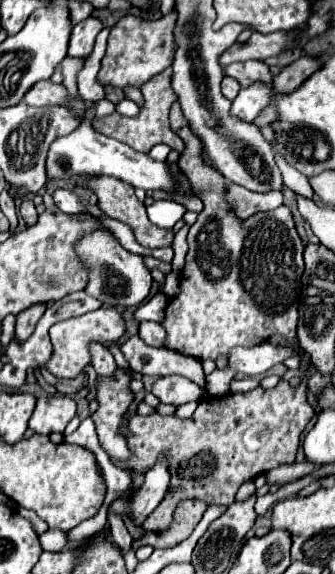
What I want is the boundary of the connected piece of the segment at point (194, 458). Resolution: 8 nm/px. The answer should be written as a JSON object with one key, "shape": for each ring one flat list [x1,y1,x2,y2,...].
{"shape":[[303,380,299,388,291,388,289,382,279,382,272,389,255,388,245,394,230,393,213,400,205,398,187,420,175,416,133,416,129,420,129,448,133,450,133,460,129,466,123,462,115,464,145,472,155,464,159,452,169,450,171,458,171,488,163,502,147,516,143,528,149,532,169,530,175,508,185,500,229,506,235,502,235,494,245,480,265,474,279,464,293,462,299,436,315,414,305,390,307,380]]}

